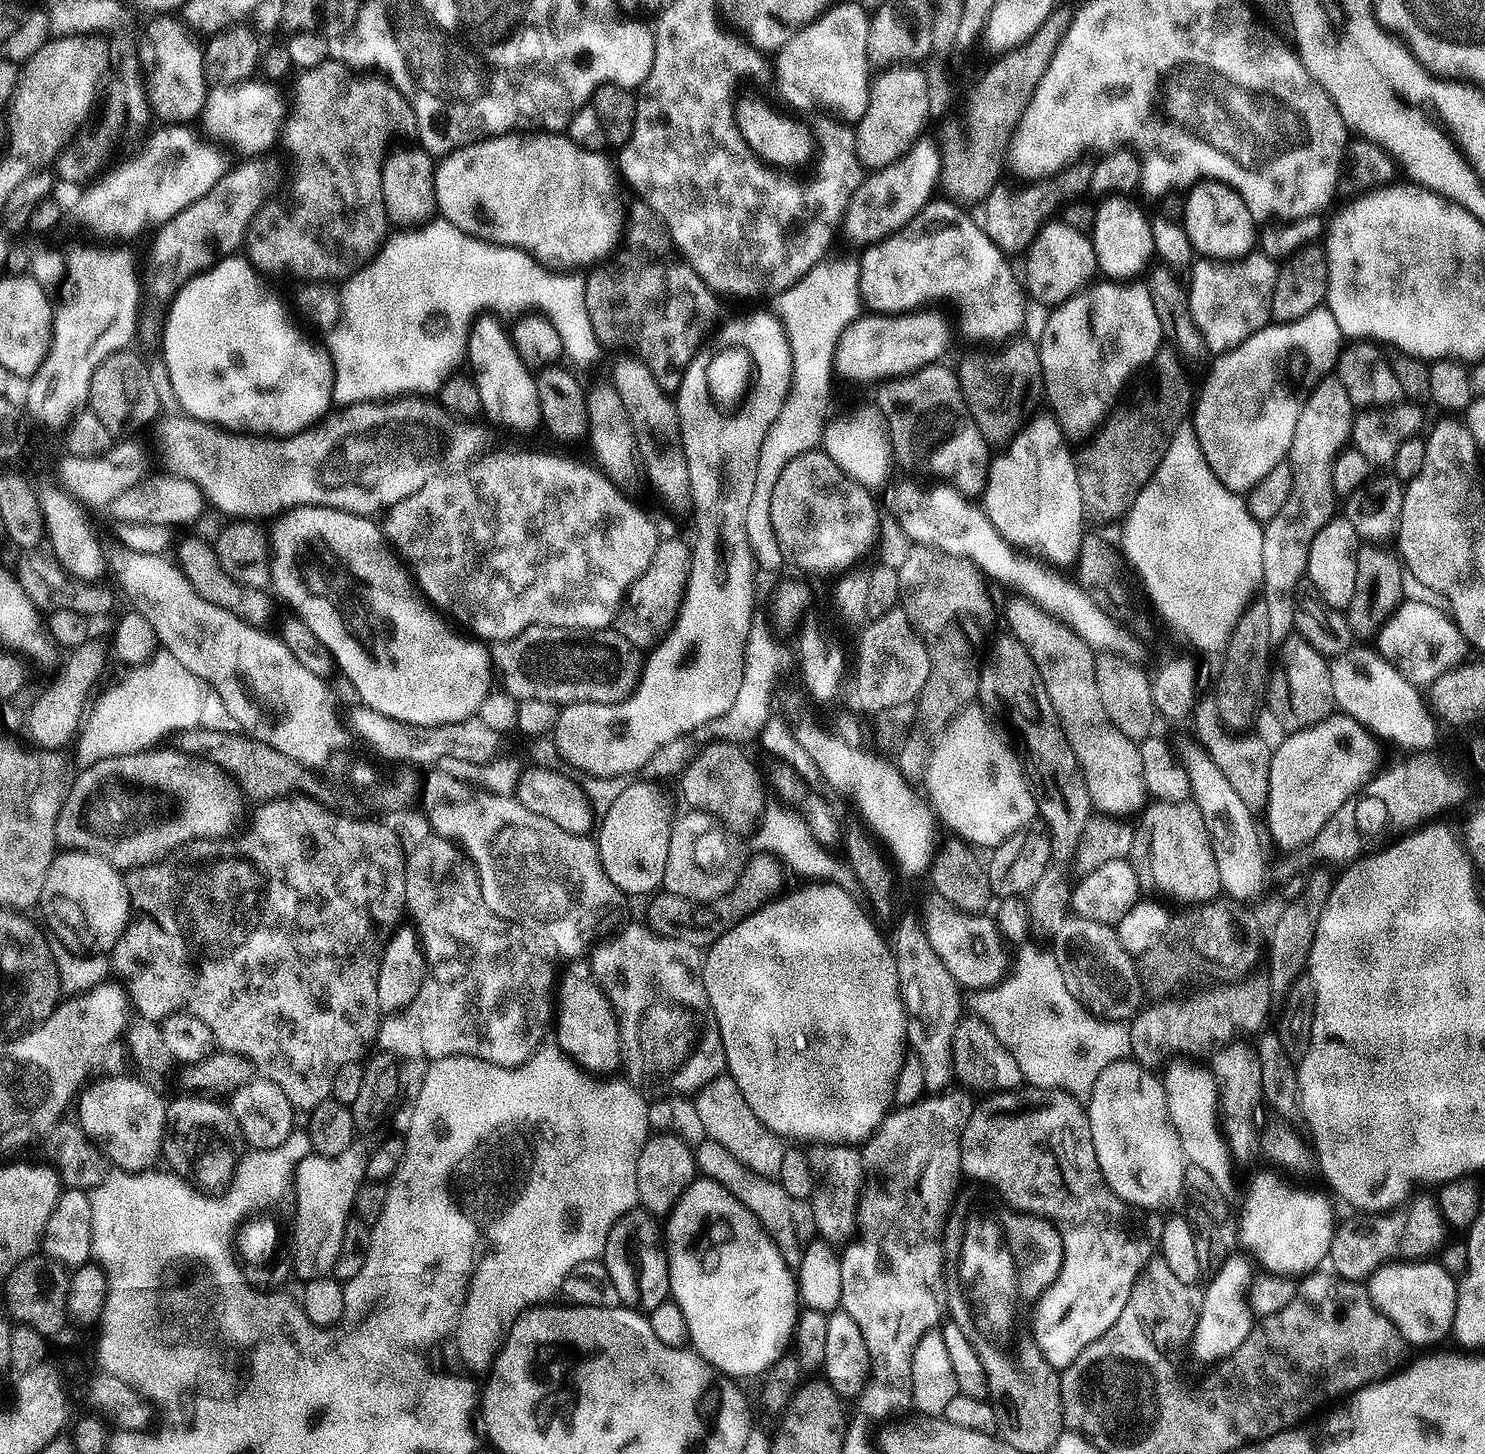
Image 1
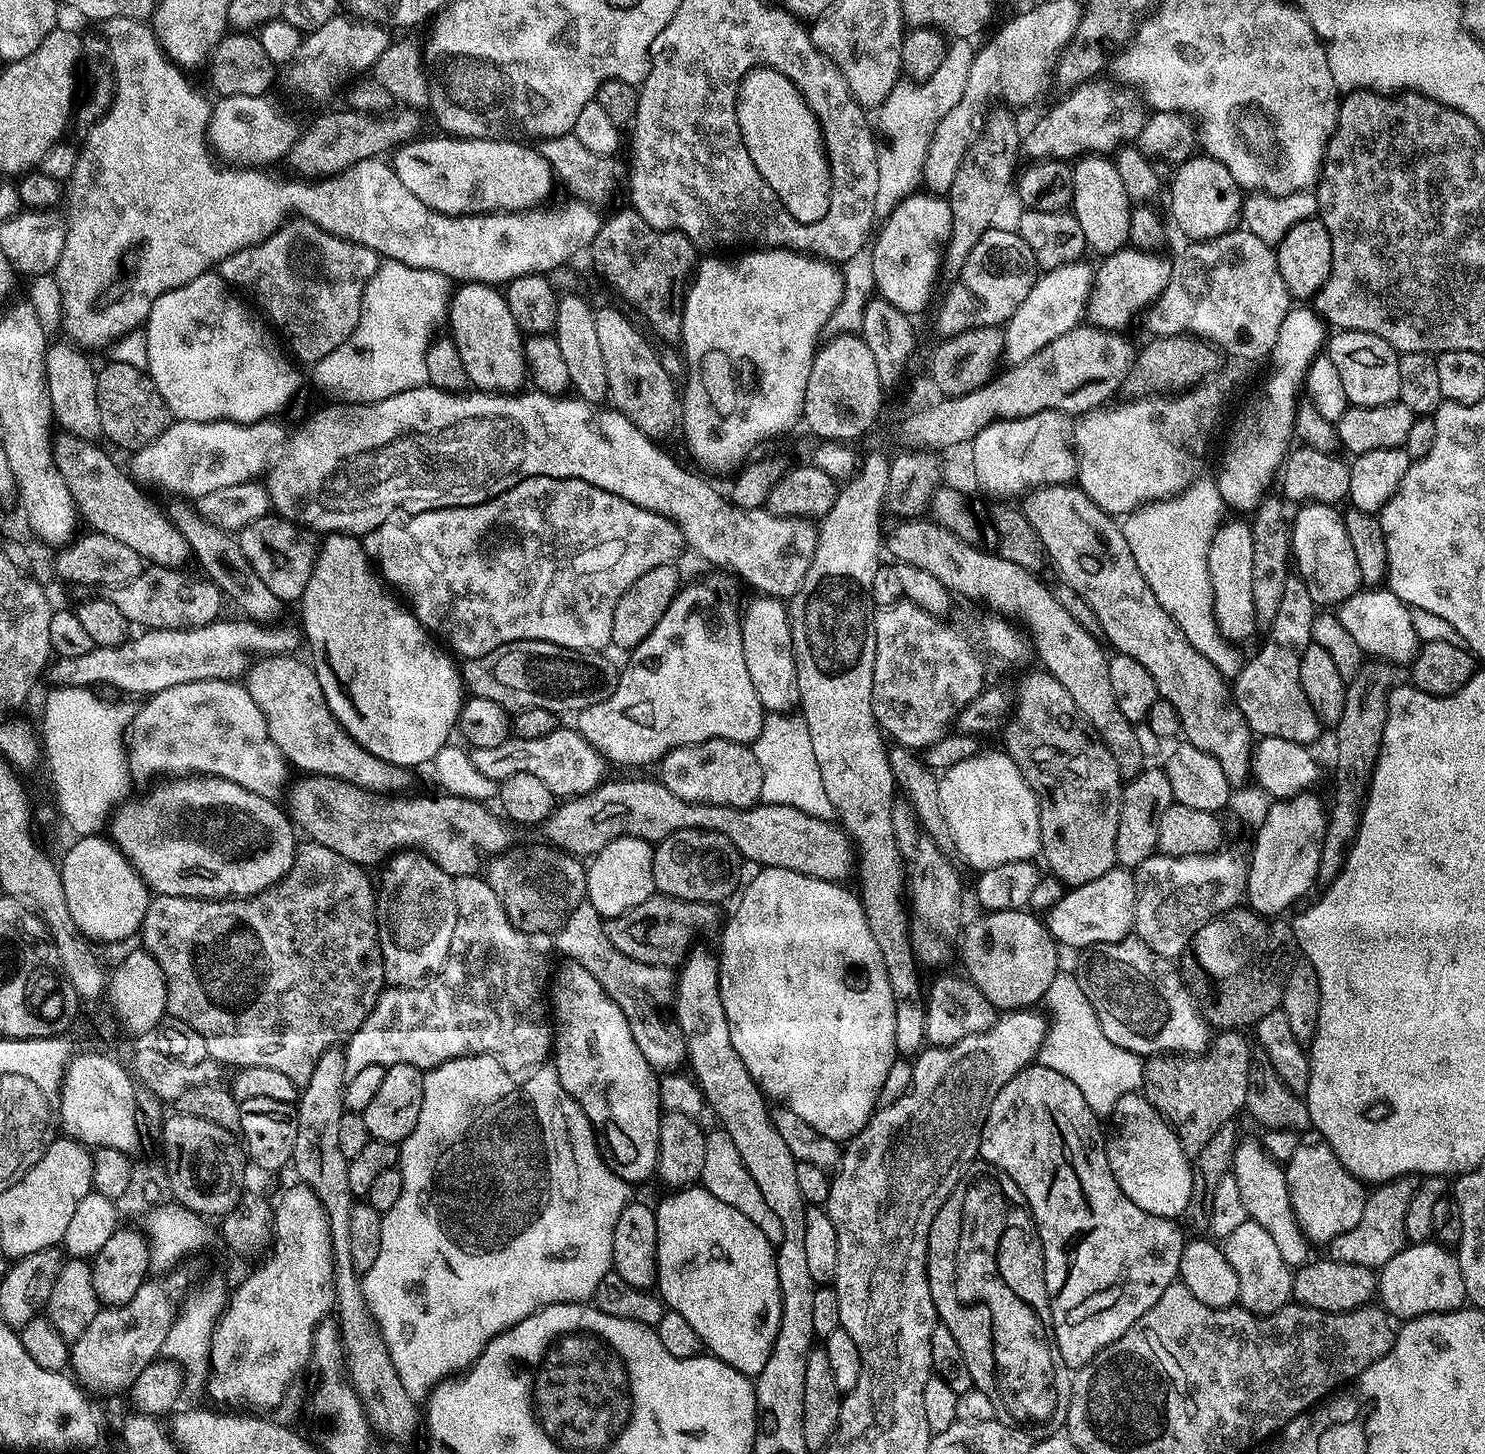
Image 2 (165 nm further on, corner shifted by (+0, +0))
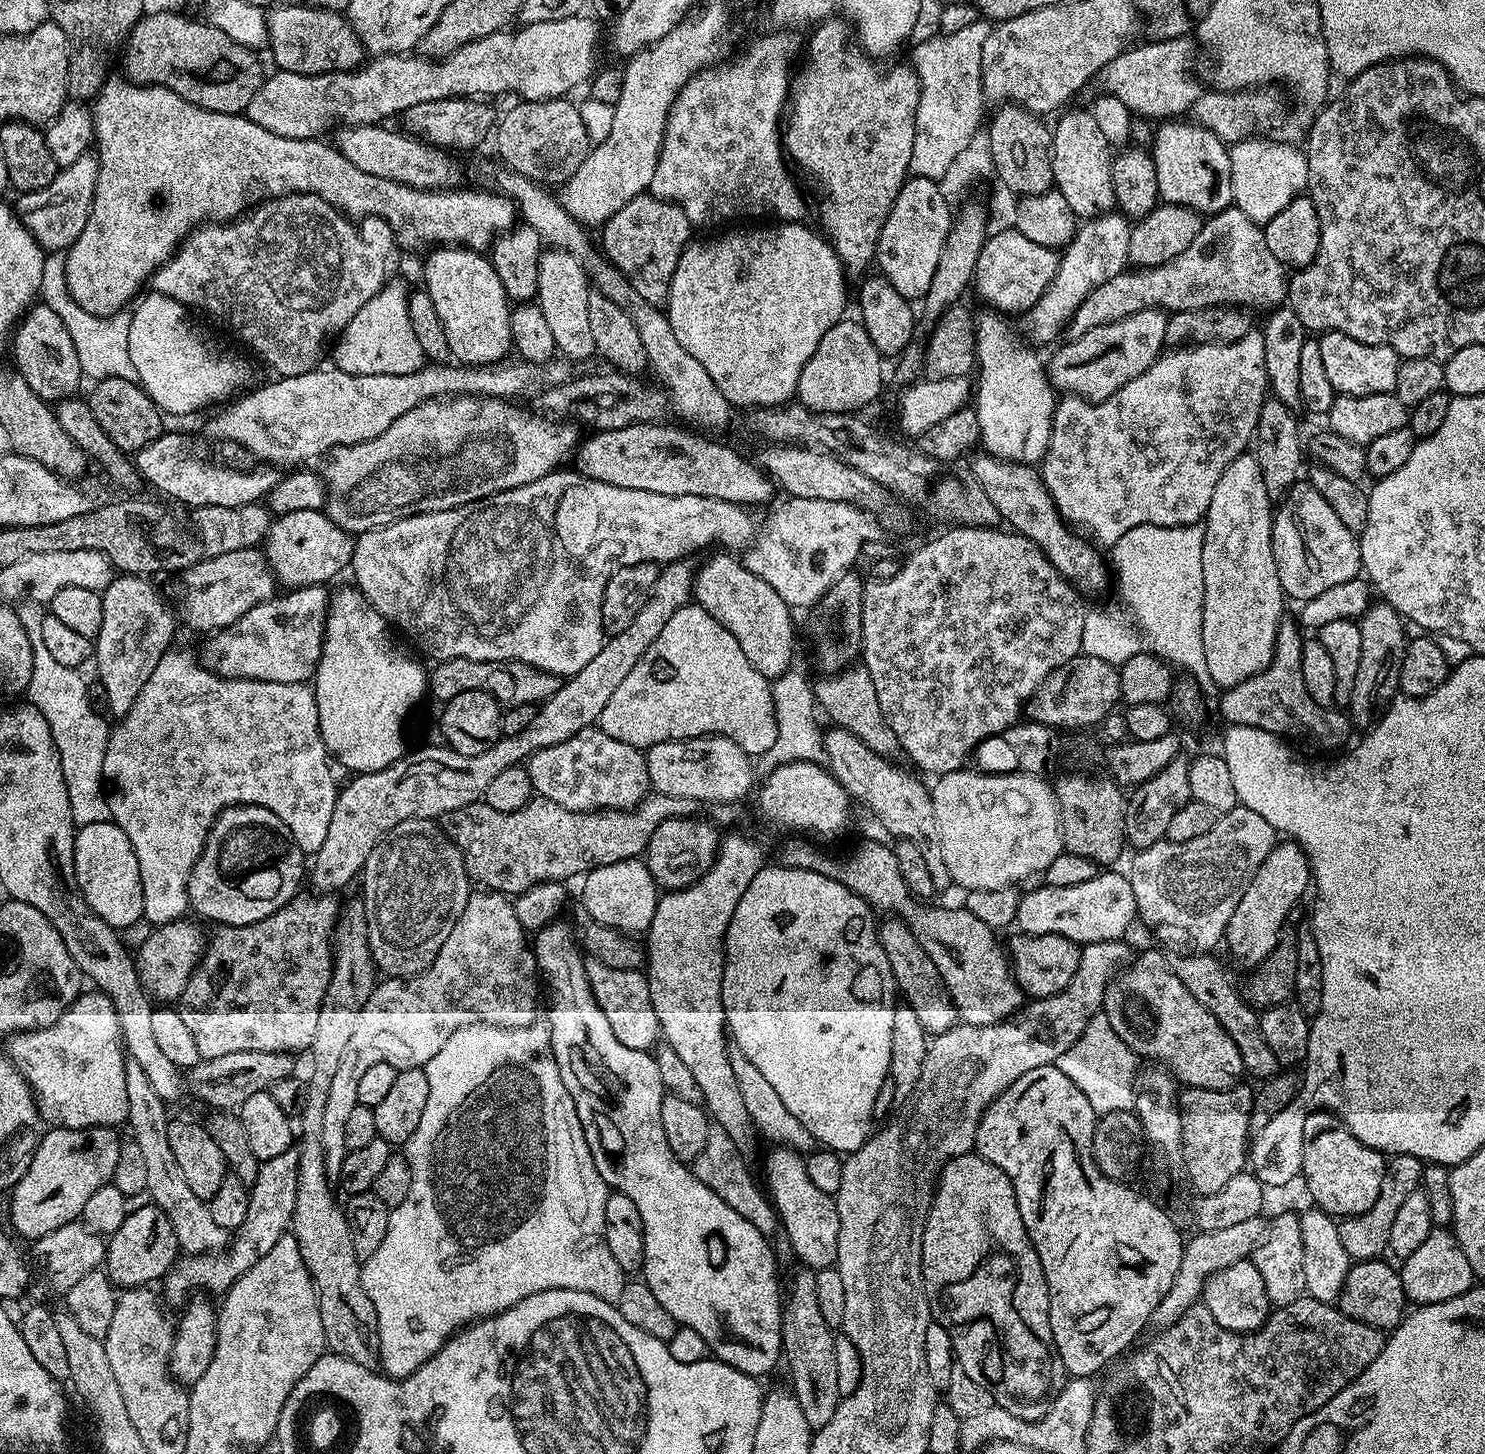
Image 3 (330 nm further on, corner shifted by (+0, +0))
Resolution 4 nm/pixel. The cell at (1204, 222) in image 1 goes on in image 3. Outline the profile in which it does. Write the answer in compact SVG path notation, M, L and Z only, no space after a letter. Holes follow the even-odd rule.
M1164 124L1155 129L1150 151L1158 170L1160 199L1166 204L1193 208L1201 214L1215 214L1233 207L1230 186L1229 145L1223 144L1201 124Z

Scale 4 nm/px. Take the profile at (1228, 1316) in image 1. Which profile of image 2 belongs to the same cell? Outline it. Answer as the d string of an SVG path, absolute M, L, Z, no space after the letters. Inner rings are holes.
M1247 1220L1237 1226L1234 1234L1223 1237L1222 1247L1226 1254L1226 1262L1234 1266L1234 1274L1238 1274L1239 1307L1245 1308L1255 1316L1268 1316L1292 1300L1292 1273L1286 1262L1282 1262L1282 1253L1278 1245L1258 1226L1258 1222Z

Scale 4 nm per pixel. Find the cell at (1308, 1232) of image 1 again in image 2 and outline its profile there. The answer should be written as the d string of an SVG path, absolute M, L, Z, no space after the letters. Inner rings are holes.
M1323 1142L1301 1143L1283 1165L1292 1209L1303 1236L1313 1245L1327 1245L1338 1234L1351 1230L1362 1218L1366 1188L1338 1162L1334 1150Z

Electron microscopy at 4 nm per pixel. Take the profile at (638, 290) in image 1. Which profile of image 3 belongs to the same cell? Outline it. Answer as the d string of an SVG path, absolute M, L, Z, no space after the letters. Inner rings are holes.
M645 194L630 198L630 202L626 202L626 206L622 206L622 210L618 210L618 214L611 216L599 229L604 242L602 252L607 263L623 274L630 286L646 298L646 302L664 306L668 303L674 270L678 270L684 249L693 239L693 228L694 225L677 204Z

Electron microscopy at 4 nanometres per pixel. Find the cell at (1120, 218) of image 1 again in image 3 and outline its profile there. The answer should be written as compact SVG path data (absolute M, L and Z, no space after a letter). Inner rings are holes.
M1091 111L1067 112L1052 128L1054 188L1066 198L1070 210L1074 210L1081 221L1087 222L1093 216L1105 215L1116 208L1112 177L1114 148L1106 134L1102 134L1098 122L1094 122Z

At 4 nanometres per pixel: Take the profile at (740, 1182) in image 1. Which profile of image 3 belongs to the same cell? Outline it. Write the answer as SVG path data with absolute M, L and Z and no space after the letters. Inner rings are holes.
M712 1122L708 1125L706 1146L702 1146L702 1154L698 1154L698 1158L691 1161L690 1167L698 1182L702 1182L702 1186L710 1186L710 1190L714 1190L714 1194L718 1194L718 1198L722 1198L722 1202L726 1202L730 1210L742 1214L742 1218L746 1218L746 1222L750 1222L754 1230L766 1237L775 1237L775 1232L778 1232L776 1209L768 1199L765 1189L758 1183L757 1177L756 1180L752 1177L744 1156L745 1153L734 1142L734 1138L730 1138L730 1134L722 1130L722 1126Z

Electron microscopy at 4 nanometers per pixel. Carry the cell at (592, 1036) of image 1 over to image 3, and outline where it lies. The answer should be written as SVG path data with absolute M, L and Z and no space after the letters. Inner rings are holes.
M557 918L545 928L535 929L530 947L536 955L536 967L543 987L544 984L548 987L548 1000L552 1003L546 1023L554 1062L558 1062L558 1074L562 1074L570 1098L574 1098L578 1122L582 1122L594 1166L598 1166L598 1174L602 1174L609 1189L626 1194L626 1198L631 1198L634 1206L638 1206L638 1214L642 1214L643 1283L654 1290L654 1298L674 1314L677 1325L692 1328L706 1338L708 1351L715 1359L734 1366L734 1370L742 1370L747 1376L764 1378L776 1363L781 1363L784 1346L782 1280L780 1284L776 1277L776 1256L768 1245L771 1244L769 1237L754 1230L742 1214L730 1210L710 1186L702 1186L691 1167L670 1150L660 1117L666 1093L662 1074L658 1074L658 1062L651 1051L622 1046L614 1030L610 1030L610 1022L590 990L584 969L586 960L577 933L576 936L572 933L564 918Z

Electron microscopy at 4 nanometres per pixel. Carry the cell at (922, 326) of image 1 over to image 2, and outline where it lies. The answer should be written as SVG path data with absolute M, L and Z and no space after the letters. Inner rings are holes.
M993 226L988 228L982 238L970 250L966 262L955 273L956 281L948 288L948 293L944 296L944 301L940 304L940 309L936 312L936 332L937 337L947 338L957 336L971 328L995 328L1007 325L1008 319L1022 306L1022 301L1026 299L1026 294L1034 286L1038 275L1038 269L1034 262L1034 254L1030 254L1030 246L1022 242L1019 231L1008 228Z

